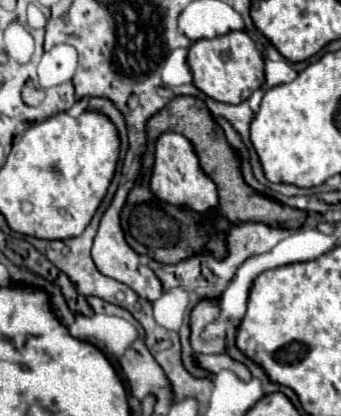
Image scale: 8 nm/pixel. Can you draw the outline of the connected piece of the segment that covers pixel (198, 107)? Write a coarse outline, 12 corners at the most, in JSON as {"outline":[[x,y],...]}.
{"outline":[[176,96],[148,136],[192,140],[232,224],[302,228],[306,214],[244,182],[238,154],[200,98]]}

